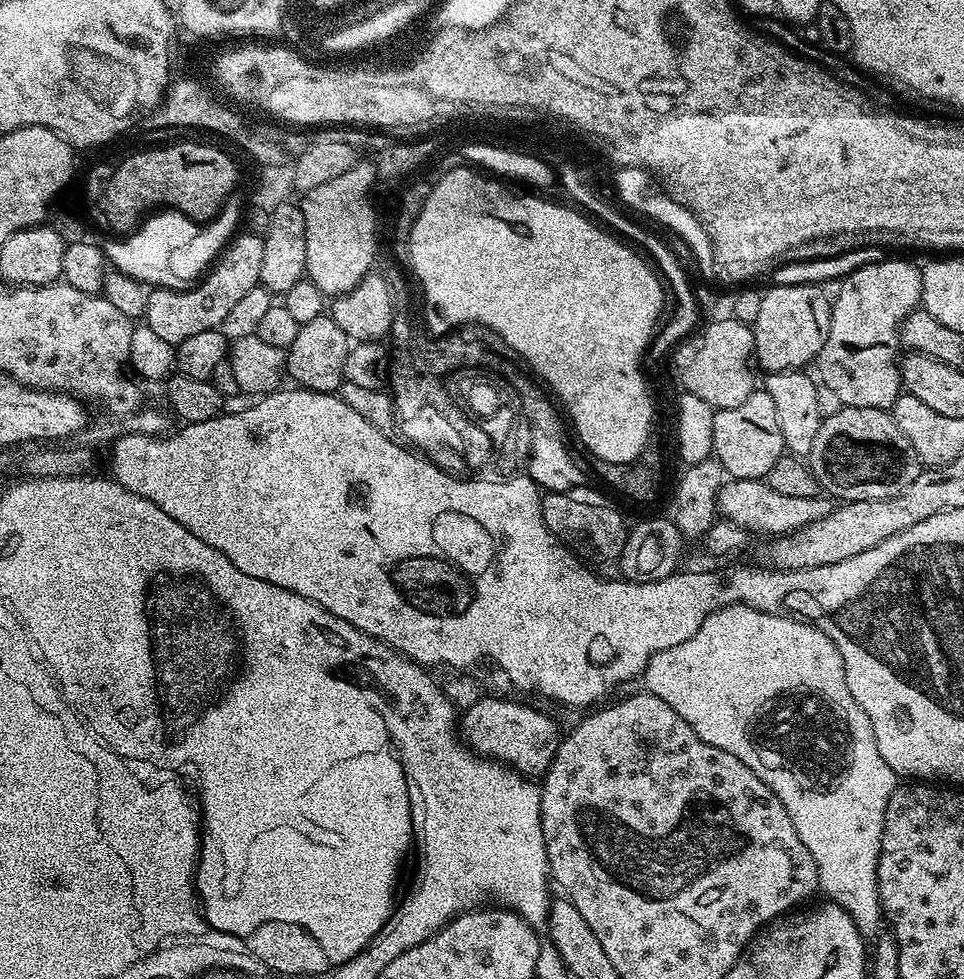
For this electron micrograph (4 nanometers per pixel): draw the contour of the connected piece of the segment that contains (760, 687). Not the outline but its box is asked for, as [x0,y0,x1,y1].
[642,604,898,937]

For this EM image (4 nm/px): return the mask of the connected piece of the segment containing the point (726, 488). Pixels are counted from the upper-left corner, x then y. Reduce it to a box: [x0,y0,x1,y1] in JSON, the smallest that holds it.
[716,479,834,538]

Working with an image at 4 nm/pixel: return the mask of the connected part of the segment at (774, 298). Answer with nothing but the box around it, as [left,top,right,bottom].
[751,283,832,373]

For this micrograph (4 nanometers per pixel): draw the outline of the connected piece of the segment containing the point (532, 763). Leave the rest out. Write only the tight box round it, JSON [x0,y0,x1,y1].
[458,695,562,777]

